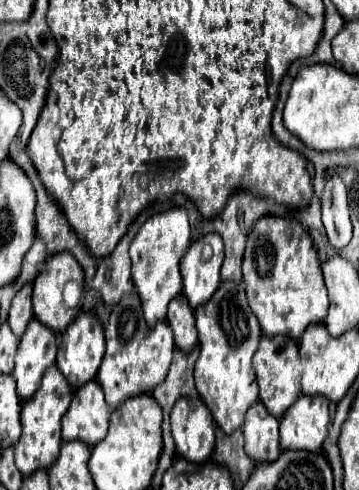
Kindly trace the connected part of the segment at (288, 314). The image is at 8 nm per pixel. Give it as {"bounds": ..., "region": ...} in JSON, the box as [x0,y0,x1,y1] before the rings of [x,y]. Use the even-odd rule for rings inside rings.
{"bounds":[242,217,328,341],"region":[[[262,217],[252,227],[242,261],[246,297],[252,313],[258,317],[266,337],[284,335],[298,341],[308,325],[324,323],[328,313],[328,293],[322,279],[320,257],[308,231],[294,219]],[[288,227],[292,235],[288,235]]]}

